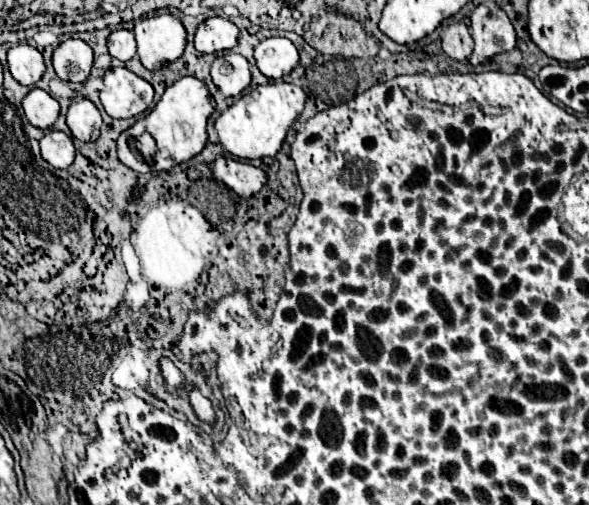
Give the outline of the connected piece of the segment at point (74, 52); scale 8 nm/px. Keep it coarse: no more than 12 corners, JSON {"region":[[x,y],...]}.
{"region":[[81,39],[63,41],[53,53],[59,79],[83,83],[93,49]]}

